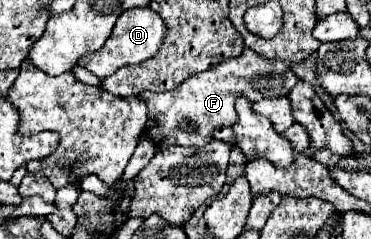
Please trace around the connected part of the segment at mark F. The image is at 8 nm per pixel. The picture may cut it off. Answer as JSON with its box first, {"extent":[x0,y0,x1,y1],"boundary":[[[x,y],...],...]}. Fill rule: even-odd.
{"extent":[140,48,298,148],"boundary":[[[246,48],[238,58],[230,58],[206,72],[194,74],[184,80],[182,86],[166,92],[140,94],[148,104],[146,134],[158,148],[164,146],[204,146],[212,140],[212,130],[220,126],[232,126],[238,116],[234,102],[238,96],[246,96],[250,102],[260,98],[286,96],[298,82],[298,76],[284,60],[266,60],[252,48]],[[182,124],[194,124],[194,130],[182,128]]]}

